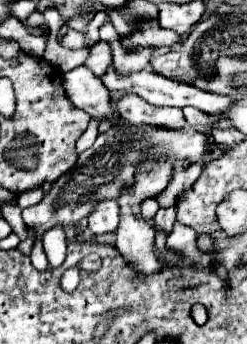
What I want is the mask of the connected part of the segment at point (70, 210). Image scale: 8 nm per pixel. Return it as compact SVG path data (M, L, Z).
M136 126L128 130L126 142L114 146L112 138L106 138L104 142L96 142L92 148L82 152L74 164L74 168L66 174L62 174L54 184L52 190L46 194L46 198L30 208L22 210L22 218L28 226L36 230L36 241L32 248L30 259L32 265L40 271L48 269L48 260L45 257L42 246L42 234L52 226L64 226L74 224L82 218L86 218L98 202L102 200L118 200L122 192L126 192L130 186L134 186L134 170L138 164L146 160L148 154L166 154L166 158L176 166L184 160L192 160L194 164L204 160L210 162L212 158L222 156L222 150L206 152L206 134L196 132L194 128L182 128L182 130L166 130L158 128L152 130L150 126Z

